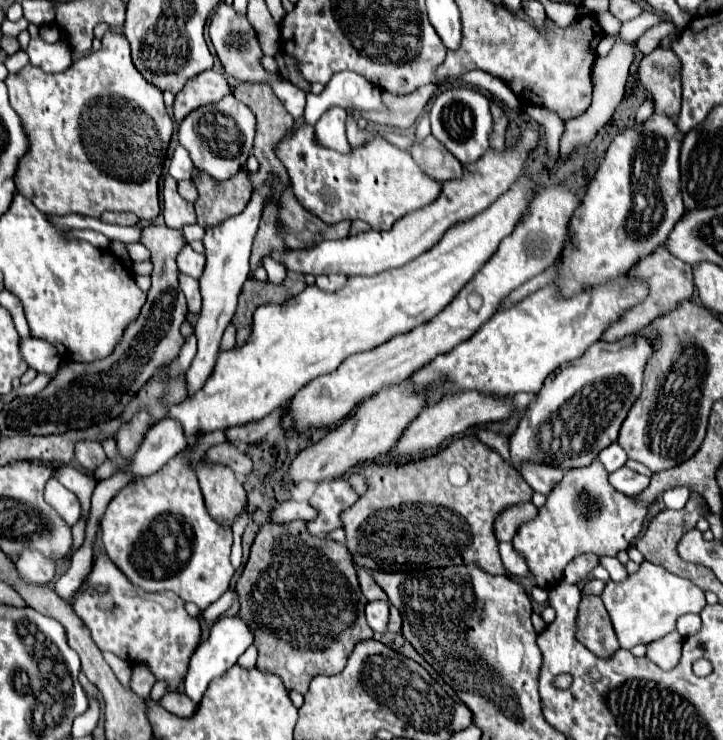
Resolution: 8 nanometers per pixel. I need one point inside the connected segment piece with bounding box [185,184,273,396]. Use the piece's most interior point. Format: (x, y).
(227, 247)

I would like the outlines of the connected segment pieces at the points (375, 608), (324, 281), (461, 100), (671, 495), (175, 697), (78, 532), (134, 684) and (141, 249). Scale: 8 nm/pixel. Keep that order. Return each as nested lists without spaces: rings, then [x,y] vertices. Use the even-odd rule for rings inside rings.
[[[375,600],[369,602],[365,608],[365,616],[367,616],[367,624],[373,628],[373,632],[385,634],[387,632],[387,624],[389,624],[389,604],[383,600]]]
[[[327,274],[327,276],[317,276],[315,286],[325,292],[335,292],[337,288],[343,288],[345,282],[347,282],[347,276],[343,274]]]
[[[453,84],[437,94],[431,106],[431,128],[433,136],[457,158],[461,164],[469,164],[479,160],[489,148],[489,132],[491,132],[491,112],[489,98],[471,86]]]
[[[673,488],[673,490],[667,490],[663,492],[663,502],[667,508],[673,508],[673,510],[681,510],[689,500],[689,490],[685,488]]]
[[[181,692],[165,694],[165,696],[159,700],[159,704],[161,704],[167,712],[171,712],[171,714],[175,714],[175,716],[179,716],[179,718],[189,718],[189,716],[195,712],[195,704],[193,704],[185,694],[181,694]]]
[[[89,516],[79,518],[79,522],[73,526],[73,550],[77,550],[77,548],[83,544],[83,540],[85,540],[85,526],[87,526],[87,520],[89,520]]]
[[[135,664],[135,666],[133,666],[133,676],[131,676],[131,682],[129,682],[131,690],[133,690],[137,696],[141,696],[141,698],[149,698],[149,692],[151,692],[153,684],[155,684],[153,674],[151,674],[145,666]]]
[[[125,244],[129,260],[131,262],[141,262],[141,260],[149,260],[149,250],[143,244]]]

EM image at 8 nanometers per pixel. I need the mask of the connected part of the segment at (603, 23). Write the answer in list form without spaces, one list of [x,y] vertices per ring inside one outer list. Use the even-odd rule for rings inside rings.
[[[607,10],[595,12],[595,18],[599,20],[599,26],[601,26],[601,30],[603,30],[605,34],[617,34],[619,28],[621,28],[621,22],[619,22],[617,18],[613,18]]]

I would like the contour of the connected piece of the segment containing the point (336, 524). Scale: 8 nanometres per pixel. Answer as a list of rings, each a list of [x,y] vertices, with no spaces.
[[[329,480],[319,482],[315,494],[311,496],[309,504],[317,510],[317,518],[305,522],[309,534],[327,538],[331,530],[337,530],[343,526],[341,512],[347,510],[357,502],[355,490],[349,486],[347,480]]]

